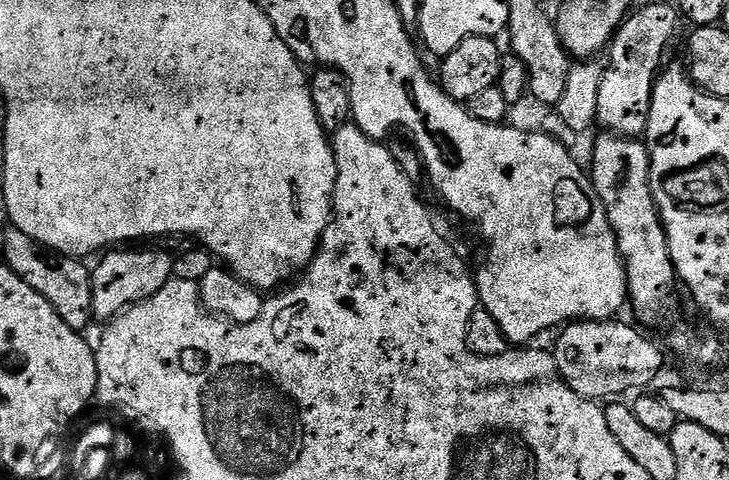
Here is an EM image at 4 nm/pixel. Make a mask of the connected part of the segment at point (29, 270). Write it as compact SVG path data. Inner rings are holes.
M14 227L7 229L8 233L4 236L4 260L3 263L10 270L14 270L14 274L18 274L18 278L22 278L22 282L26 282L34 290L38 290L38 294L42 294L42 298L46 298L46 302L50 302L50 306L54 306L54 310L58 310L58 318L62 318L62 322L66 322L66 326L70 326L76 332L83 333L84 327L88 323L93 323L92 314L92 274L83 259L75 256L66 256L62 252L53 252L38 243L34 238L30 238L30 234L22 234L22 230Z

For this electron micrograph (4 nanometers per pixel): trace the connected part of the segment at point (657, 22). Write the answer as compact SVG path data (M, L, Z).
M657 2L654 6L635 9L625 18L606 52L608 66L606 64L603 69L595 118L595 123L601 129L618 136L643 137L648 125L656 78L665 63L664 51L668 44L675 42L680 24L682 25L682 17L672 2Z

